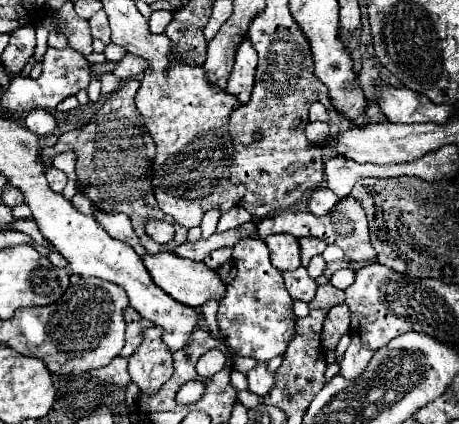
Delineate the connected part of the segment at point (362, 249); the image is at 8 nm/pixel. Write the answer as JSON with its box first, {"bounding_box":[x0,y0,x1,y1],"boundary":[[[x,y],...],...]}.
{"bounding_box":[258,197,376,263],"boundary":[[[350,197],[340,199],[340,203],[334,207],[334,211],[330,211],[330,215],[326,217],[314,217],[306,211],[284,211],[272,217],[266,217],[258,223],[258,235],[260,239],[266,239],[268,235],[274,233],[290,233],[294,237],[318,237],[324,239],[328,245],[338,245],[344,253],[348,261],[356,261],[356,263],[366,263],[372,261],[376,257],[370,237],[368,237],[368,221],[366,221],[366,213],[364,209]]]}

